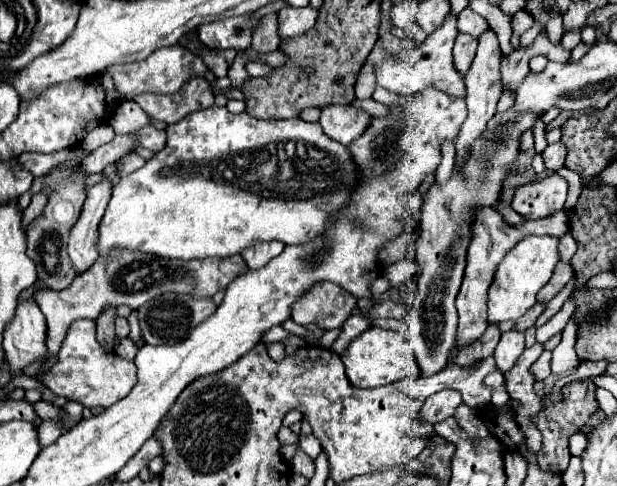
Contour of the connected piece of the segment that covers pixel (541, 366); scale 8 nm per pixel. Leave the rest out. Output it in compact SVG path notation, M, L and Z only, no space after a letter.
M543 351L541 357L539 357L539 359L533 363L533 367L531 367L533 375L537 377L537 381L543 381L543 379L549 377L549 373L551 373L549 365L551 365L551 353L549 353L549 351Z

